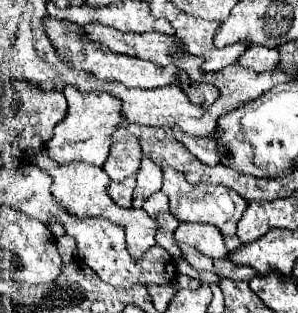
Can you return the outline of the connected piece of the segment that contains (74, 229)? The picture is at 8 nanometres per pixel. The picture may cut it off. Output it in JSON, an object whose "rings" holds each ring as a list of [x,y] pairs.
{"rings":[[[56,214],[56,220],[64,226],[64,232],[72,236],[78,244],[78,256],[98,274],[100,280],[116,286],[116,288],[132,288],[136,284],[160,284],[164,286],[166,282],[174,282],[176,278],[176,262],[172,256],[158,244],[154,244],[142,258],[134,258],[128,252],[128,246],[124,242],[124,230],[114,228],[112,222],[106,222],[104,218],[88,218],[88,220],[78,220],[70,214]]]}

